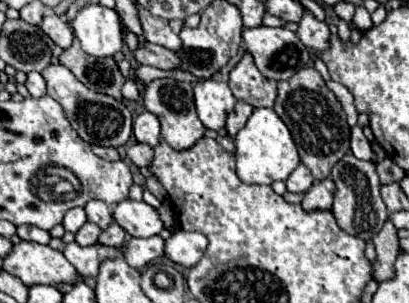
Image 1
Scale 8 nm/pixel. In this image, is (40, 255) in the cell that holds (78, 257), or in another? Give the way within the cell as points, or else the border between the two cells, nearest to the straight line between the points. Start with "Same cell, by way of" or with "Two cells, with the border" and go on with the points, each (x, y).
Two cells, with the border (62, 251), (66, 260), (76, 269), (77, 275), (80, 275), (82, 280)

